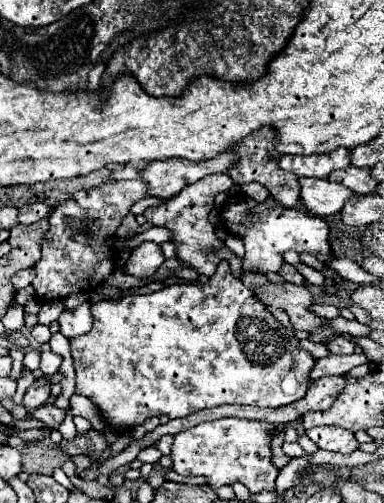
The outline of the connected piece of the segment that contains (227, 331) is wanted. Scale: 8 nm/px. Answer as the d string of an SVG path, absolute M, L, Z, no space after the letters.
M227 260L217 264L215 274L205 284L181 282L149 294L105 300L93 304L93 318L91 332L69 340L77 374L77 394L91 398L113 428L137 426L161 414L185 418L197 410L221 404L279 408L307 394L311 370L317 362L299 346L293 328L283 328L261 300L255 298L253 290L233 276Z

